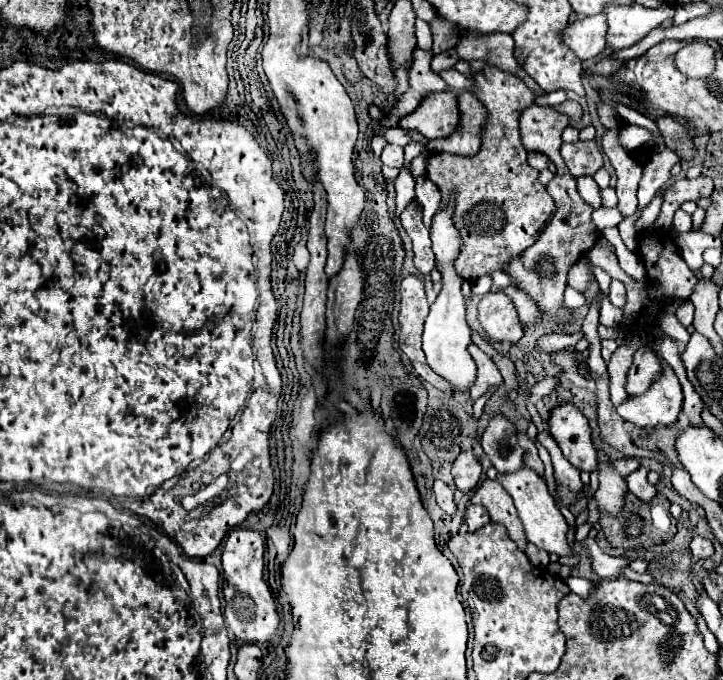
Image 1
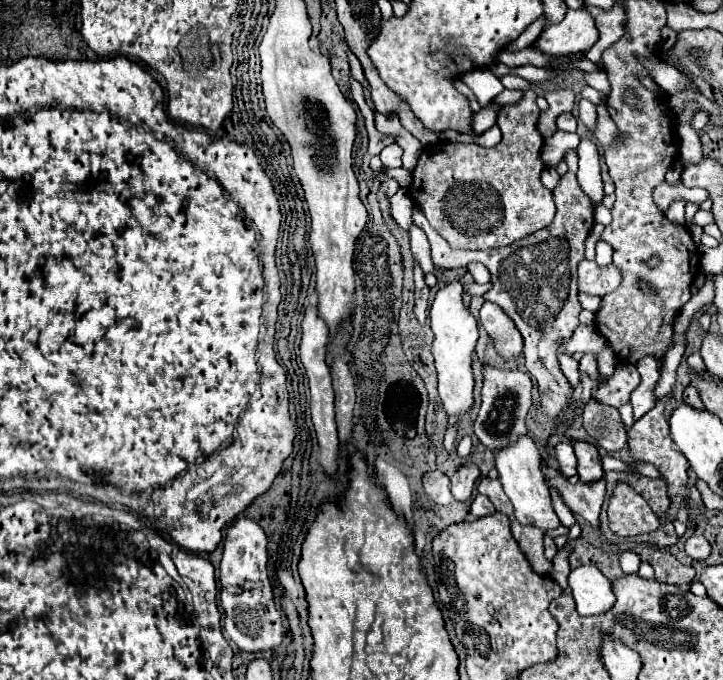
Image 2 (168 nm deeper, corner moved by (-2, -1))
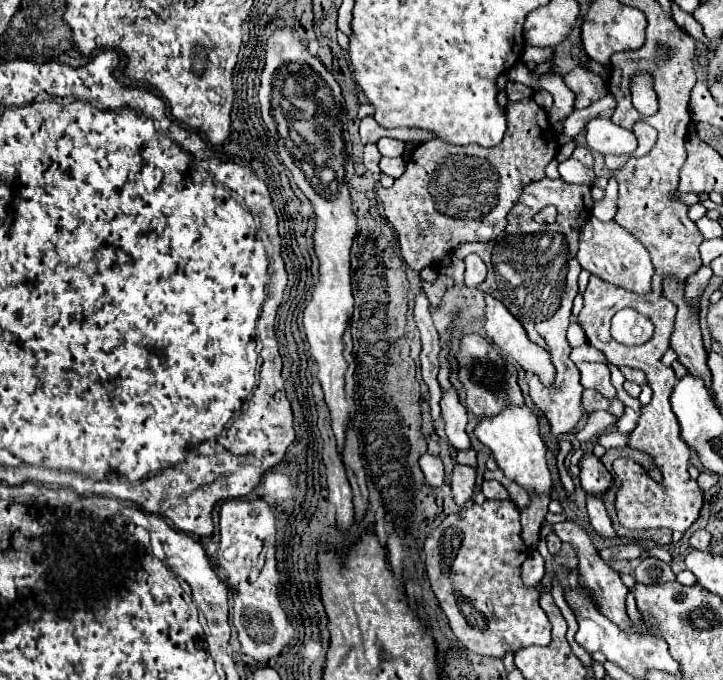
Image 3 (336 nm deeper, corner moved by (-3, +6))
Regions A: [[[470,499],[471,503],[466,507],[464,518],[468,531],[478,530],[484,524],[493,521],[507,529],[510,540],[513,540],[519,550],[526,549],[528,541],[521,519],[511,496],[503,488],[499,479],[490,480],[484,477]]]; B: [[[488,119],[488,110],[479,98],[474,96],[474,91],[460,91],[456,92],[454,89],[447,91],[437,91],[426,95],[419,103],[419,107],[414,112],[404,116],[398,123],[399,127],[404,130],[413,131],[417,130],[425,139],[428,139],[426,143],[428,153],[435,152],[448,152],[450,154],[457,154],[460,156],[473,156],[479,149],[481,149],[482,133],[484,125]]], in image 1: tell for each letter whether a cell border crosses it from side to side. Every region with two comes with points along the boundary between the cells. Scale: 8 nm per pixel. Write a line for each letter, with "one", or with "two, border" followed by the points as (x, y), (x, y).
A: two, border (471, 503), (482, 505), (488, 512), (491, 520)
B: two, border (458, 92), (457, 105), (461, 112), (458, 128), (447, 136), (428, 140)

